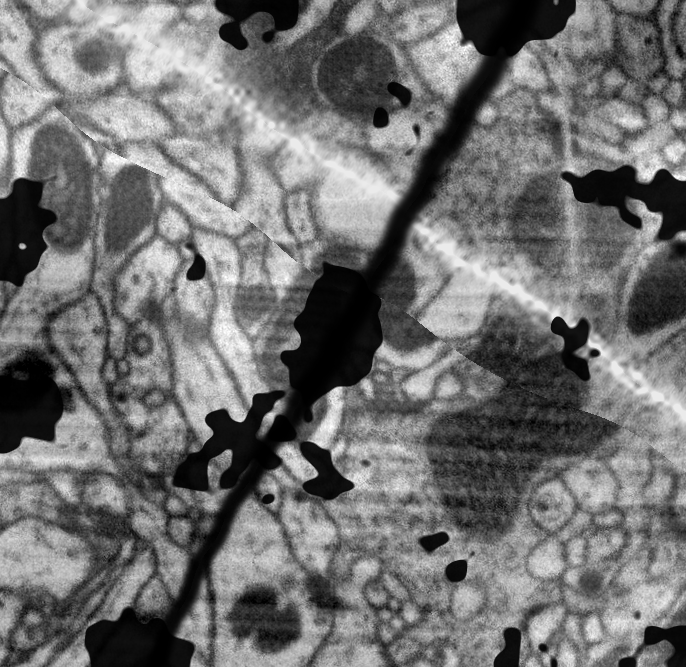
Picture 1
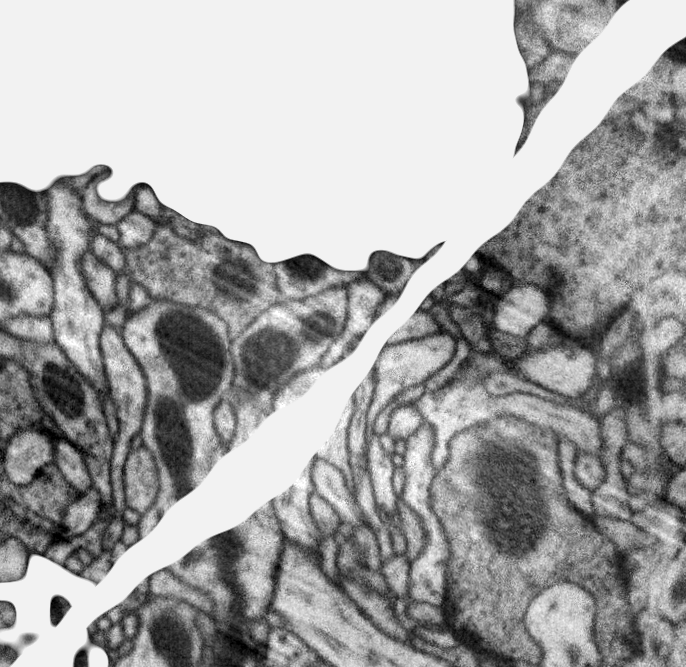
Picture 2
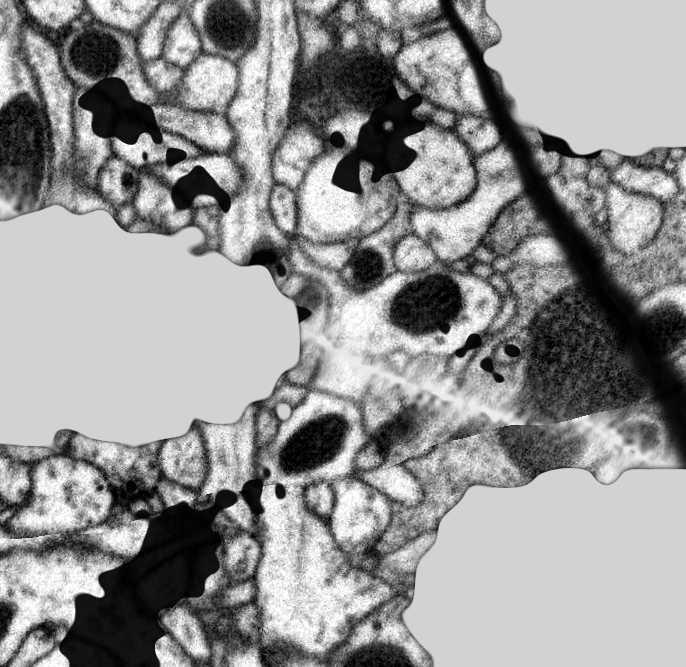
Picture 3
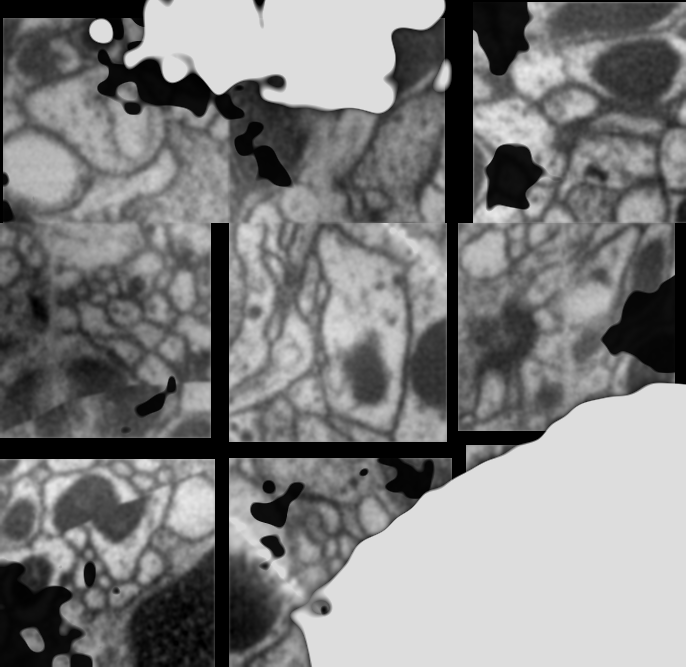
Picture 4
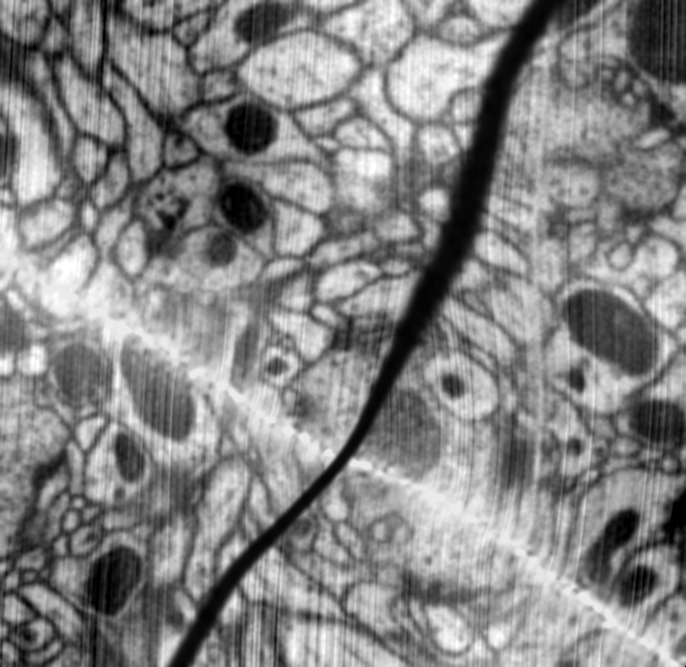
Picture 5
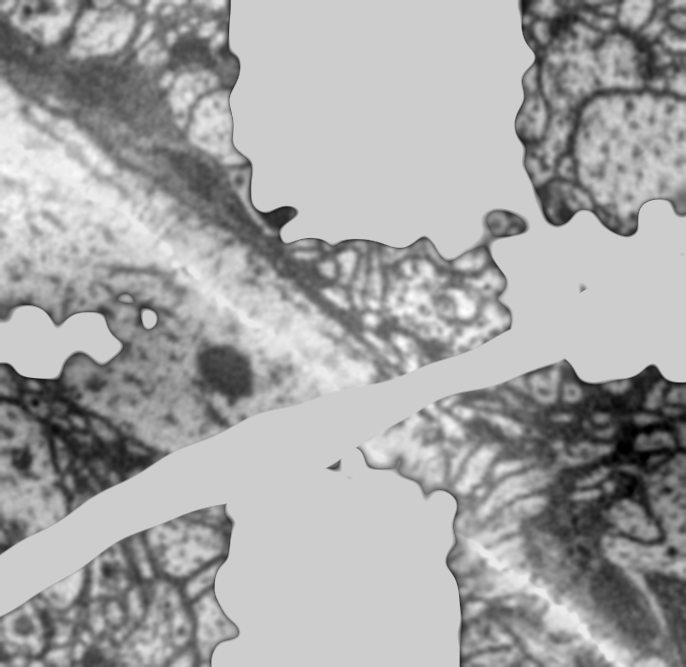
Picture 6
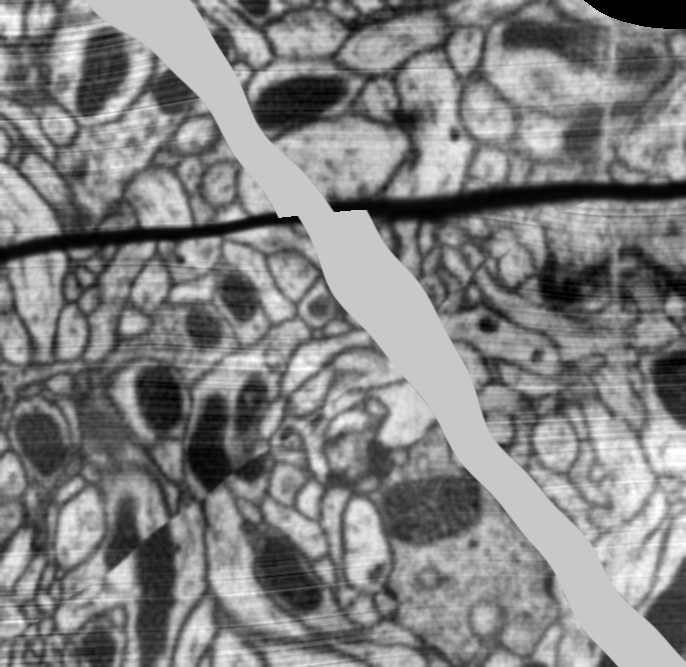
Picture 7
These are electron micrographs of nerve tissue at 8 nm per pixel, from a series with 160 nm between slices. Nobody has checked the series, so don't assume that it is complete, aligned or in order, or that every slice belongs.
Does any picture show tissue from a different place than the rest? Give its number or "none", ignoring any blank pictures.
6

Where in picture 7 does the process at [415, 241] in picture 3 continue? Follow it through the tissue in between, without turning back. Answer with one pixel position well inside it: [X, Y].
[293, 276]

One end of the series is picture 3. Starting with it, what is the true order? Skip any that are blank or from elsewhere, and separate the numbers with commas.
3, 1, 4, 2, 7, 5

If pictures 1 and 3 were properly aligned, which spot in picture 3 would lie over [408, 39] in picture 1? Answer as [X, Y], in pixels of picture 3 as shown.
[405, 42]

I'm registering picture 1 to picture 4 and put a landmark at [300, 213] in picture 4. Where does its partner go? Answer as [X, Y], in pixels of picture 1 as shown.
[603, 484]

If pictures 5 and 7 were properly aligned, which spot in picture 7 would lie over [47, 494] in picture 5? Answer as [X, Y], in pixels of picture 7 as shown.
[10, 577]

